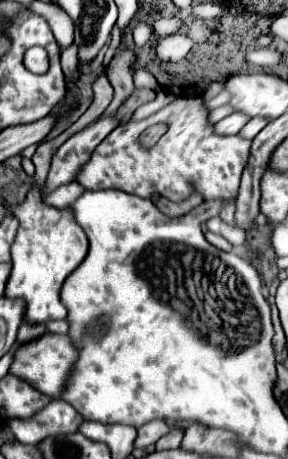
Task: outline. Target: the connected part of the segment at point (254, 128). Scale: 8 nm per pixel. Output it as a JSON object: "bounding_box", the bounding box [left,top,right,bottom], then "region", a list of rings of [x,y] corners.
{"bounding_box":[240,118,270,138],"region":[[[252,118],[252,120],[242,128],[240,136],[244,136],[244,138],[254,138],[268,122],[270,122],[270,120],[266,120],[266,118]]]}

